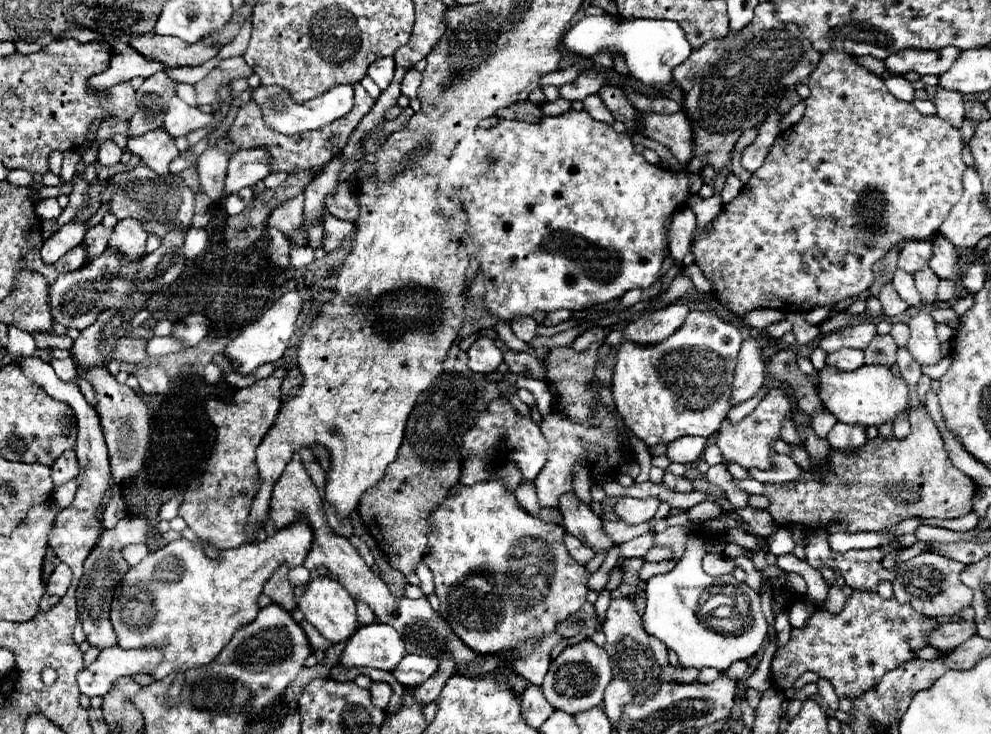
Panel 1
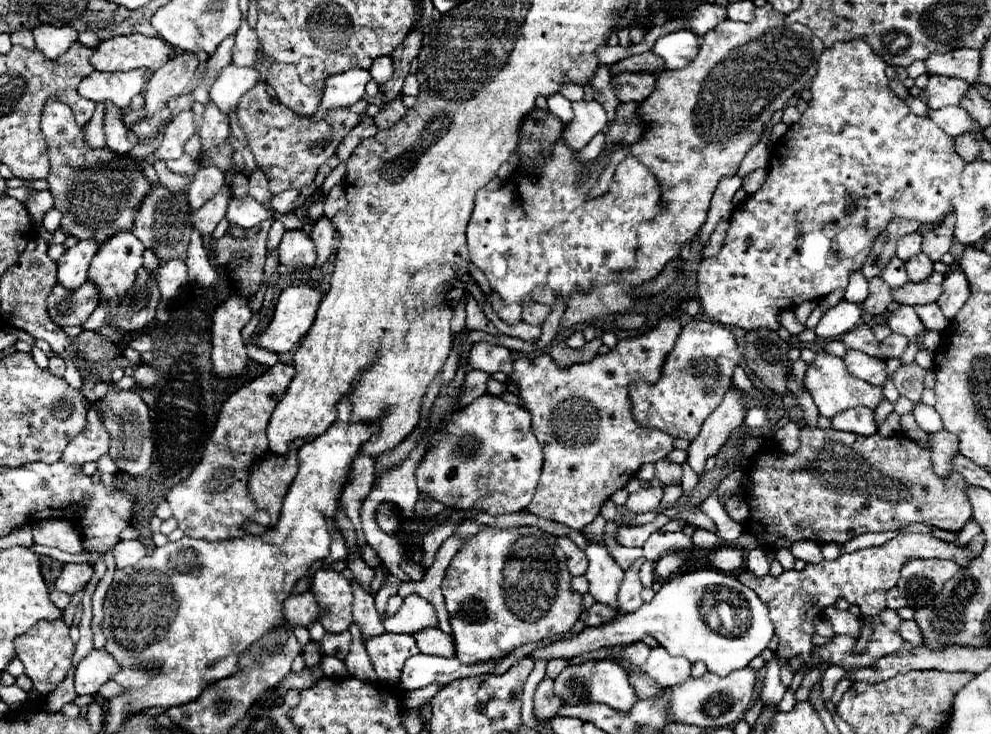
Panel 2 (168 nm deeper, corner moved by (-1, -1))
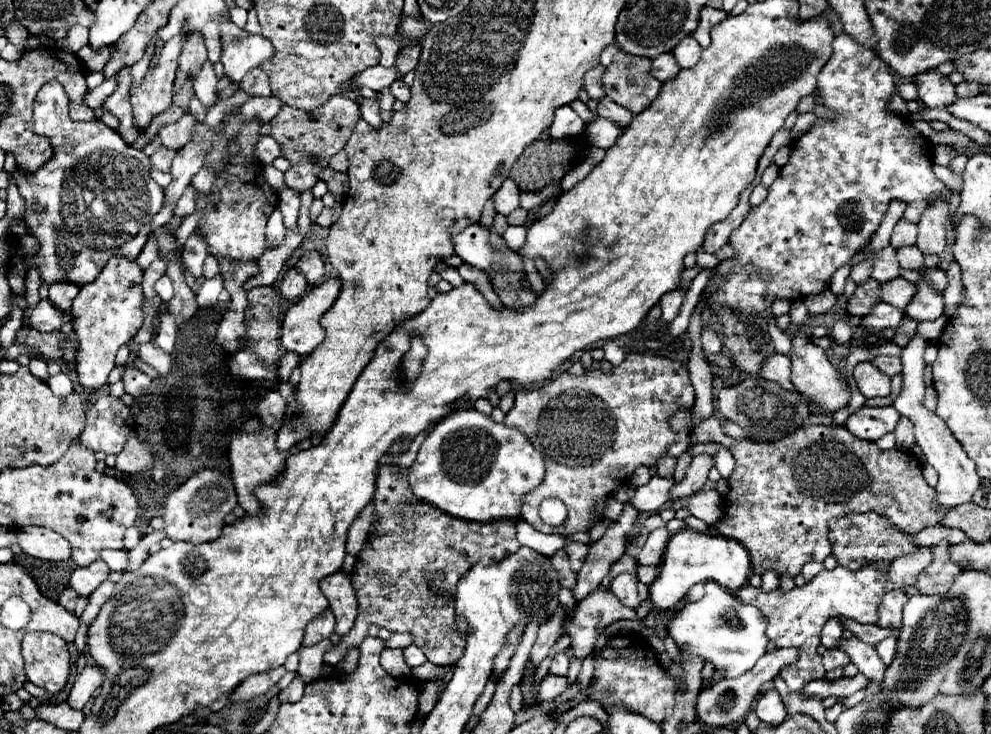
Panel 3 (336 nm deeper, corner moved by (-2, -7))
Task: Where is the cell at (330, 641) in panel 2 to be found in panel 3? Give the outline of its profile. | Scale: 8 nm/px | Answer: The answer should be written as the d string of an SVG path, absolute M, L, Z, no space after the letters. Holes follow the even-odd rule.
M384 465L378 471L374 521L352 571L360 613L352 631L326 651L326 665L336 665L352 647L358 647L370 625L386 627L394 633L412 633L418 647L434 647L434 653L424 653L428 661L436 665L456 665L464 653L464 637L456 633L454 613L454 595L460 577L478 561L489 566L522 547L516 539L514 521L474 523L452 517L430 503L422 503L412 493L406 475L408 469L396 465Z

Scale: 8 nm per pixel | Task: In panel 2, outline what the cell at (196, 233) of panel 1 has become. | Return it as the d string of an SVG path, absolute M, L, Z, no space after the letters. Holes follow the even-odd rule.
M167 261L157 269L157 283L161 289L161 299L171 301L187 285L187 265L185 261Z

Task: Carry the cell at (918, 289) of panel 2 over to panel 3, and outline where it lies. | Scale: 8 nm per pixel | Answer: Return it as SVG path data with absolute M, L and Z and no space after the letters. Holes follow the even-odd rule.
M902 277L880 283L880 299L898 309L906 309L906 305L912 301L914 293L916 293L916 287Z

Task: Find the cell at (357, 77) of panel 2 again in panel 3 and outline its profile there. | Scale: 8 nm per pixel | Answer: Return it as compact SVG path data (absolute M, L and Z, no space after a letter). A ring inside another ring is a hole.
M374 65L368 67L366 71L358 73L352 77L352 83L356 83L358 87L370 87L374 91L380 91L384 87L390 87L396 79L400 79L400 73L396 67L382 67L382 65Z

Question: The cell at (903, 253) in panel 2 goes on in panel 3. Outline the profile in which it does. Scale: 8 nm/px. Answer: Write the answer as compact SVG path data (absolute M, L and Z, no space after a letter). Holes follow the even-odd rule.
M900 219L892 231L890 245L896 249L906 247L906 245L916 245L916 235L918 235L918 227L906 219Z

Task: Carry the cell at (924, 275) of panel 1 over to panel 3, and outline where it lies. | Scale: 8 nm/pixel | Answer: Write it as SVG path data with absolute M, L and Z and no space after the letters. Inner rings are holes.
M908 245L908 247L896 249L896 257L898 257L900 267L904 267L904 269L918 271L918 269L924 267L924 257L922 257L920 249L916 249L916 245Z

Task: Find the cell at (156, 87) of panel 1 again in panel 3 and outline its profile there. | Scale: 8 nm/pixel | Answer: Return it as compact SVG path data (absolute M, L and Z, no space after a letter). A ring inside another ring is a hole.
M192 33L192 37L188 37L184 41L180 61L178 61L178 69L184 75L188 75L188 73L196 75L206 59L208 57L206 57L206 49L204 49L204 39L200 37L200 33Z

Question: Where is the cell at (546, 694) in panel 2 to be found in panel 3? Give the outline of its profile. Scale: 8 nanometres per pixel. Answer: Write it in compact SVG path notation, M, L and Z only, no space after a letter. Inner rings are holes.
M546 673L542 683L540 683L540 697L542 697L542 701L554 701L564 691L564 687L566 687L566 677Z

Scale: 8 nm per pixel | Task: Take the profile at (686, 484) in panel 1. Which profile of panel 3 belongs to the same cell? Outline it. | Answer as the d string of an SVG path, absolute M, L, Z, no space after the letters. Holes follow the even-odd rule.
M662 457L656 463L656 469L658 469L660 477L672 477L674 475L674 467L676 467L676 457Z

